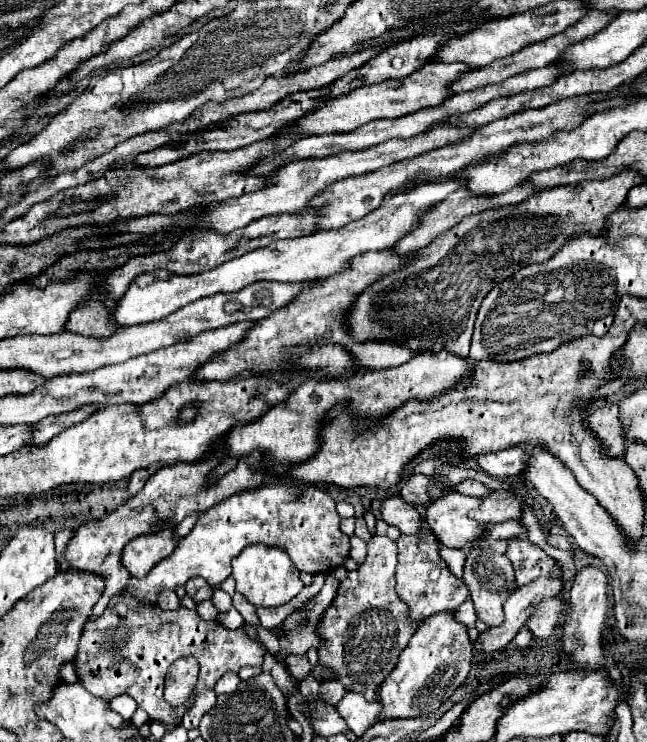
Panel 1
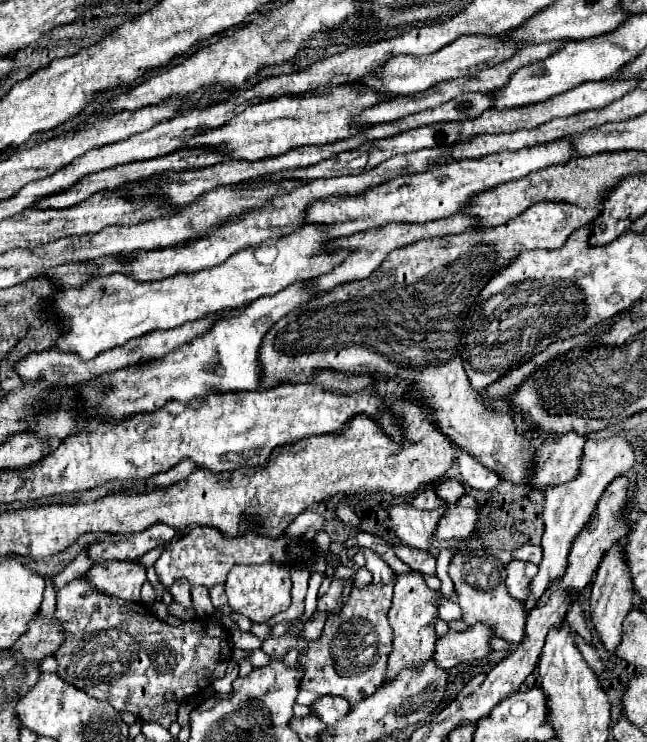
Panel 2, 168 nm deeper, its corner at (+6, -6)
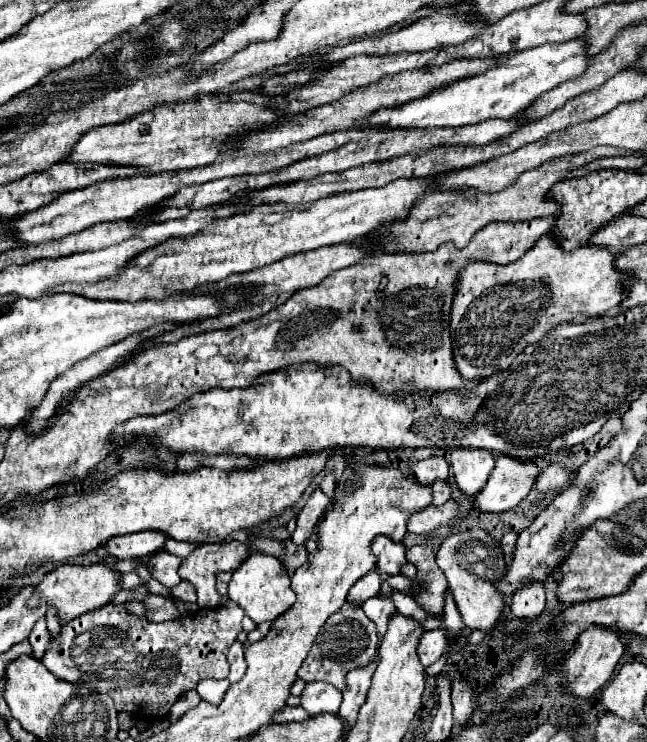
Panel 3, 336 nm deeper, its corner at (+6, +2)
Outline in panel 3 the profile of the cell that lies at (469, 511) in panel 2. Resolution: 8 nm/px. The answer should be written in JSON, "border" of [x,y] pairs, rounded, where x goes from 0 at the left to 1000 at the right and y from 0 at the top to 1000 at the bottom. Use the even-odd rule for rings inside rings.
{"border":[[[692,675],[680,683],[658,683],[655,689],[643,689],[631,697],[631,705],[628,705],[628,713],[634,718],[646,718],[646,721],[655,721],[655,718],[665,718],[671,713],[677,713],[680,708],[696,708],[699,697],[705,697],[708,691],[708,683],[705,683],[705,675]]]}

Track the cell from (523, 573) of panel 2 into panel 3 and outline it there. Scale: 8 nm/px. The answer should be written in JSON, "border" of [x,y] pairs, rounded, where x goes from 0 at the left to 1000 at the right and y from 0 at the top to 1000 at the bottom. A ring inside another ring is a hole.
{"border":[[[822,788],[810,791],[810,796],[798,796],[798,807],[791,807],[791,829],[804,837],[825,837],[838,829],[841,823],[841,791],[838,788]]]}

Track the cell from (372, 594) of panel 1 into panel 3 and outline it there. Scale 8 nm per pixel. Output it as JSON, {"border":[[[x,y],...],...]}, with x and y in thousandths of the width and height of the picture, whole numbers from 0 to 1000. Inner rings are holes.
{"border":[[[535,813],[522,826],[510,829],[507,837],[498,842],[491,861],[485,864],[482,875],[476,877],[476,885],[470,888],[461,910],[473,920],[501,918],[501,920],[516,923],[522,931],[529,931],[535,926],[535,920],[532,920],[535,907],[541,902],[569,896],[581,883],[581,869],[584,869],[581,842],[563,829],[563,823],[556,818],[544,818]]]}

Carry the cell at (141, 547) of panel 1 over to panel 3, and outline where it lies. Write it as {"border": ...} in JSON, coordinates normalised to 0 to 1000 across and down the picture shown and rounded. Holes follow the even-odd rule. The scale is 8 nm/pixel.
{"border":[[[93,761],[56,788],[56,799],[49,807],[40,813],[46,821],[56,821],[62,815],[62,807],[68,807],[71,818],[83,818],[87,834],[93,842],[117,834],[121,829],[130,829],[136,823],[161,818],[170,805],[185,794],[185,775],[167,767],[164,761],[136,761],[136,764],[121,764],[121,761]]]}

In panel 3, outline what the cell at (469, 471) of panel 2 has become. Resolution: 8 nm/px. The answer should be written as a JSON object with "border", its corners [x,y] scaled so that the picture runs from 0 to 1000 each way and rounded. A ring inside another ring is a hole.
{"border":[[[702,605],[696,611],[696,632],[702,637],[702,648],[720,667],[736,667],[748,659],[760,629],[764,613],[757,608]]]}

